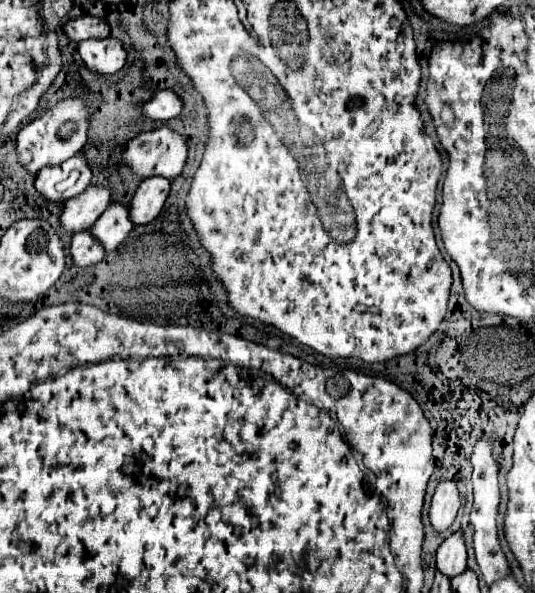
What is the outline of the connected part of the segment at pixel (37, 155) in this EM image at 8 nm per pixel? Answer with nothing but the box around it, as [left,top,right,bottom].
[16,98,88,174]

